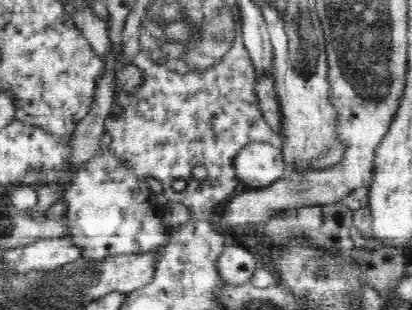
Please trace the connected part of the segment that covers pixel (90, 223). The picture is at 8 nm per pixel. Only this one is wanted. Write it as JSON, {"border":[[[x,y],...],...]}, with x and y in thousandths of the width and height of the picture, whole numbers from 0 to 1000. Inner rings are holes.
{"border":[[[250,455],[245,484],[233,490],[218,523],[199,529],[175,574],[175,594],[155,606],[146,626],[150,655],[160,658],[158,700],[165,732],[155,771],[175,771],[194,797],[197,826],[204,835],[243,839],[267,823],[308,823],[311,816],[352,816],[383,803],[408,781],[408,732],[398,723],[393,677],[383,665],[383,639],[352,577],[335,574],[318,542],[274,503],[267,465]]]}

